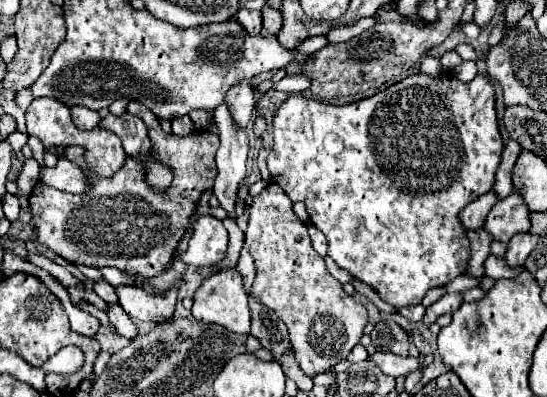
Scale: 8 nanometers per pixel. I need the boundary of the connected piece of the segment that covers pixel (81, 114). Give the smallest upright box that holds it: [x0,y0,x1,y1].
[71,106,101,130]

